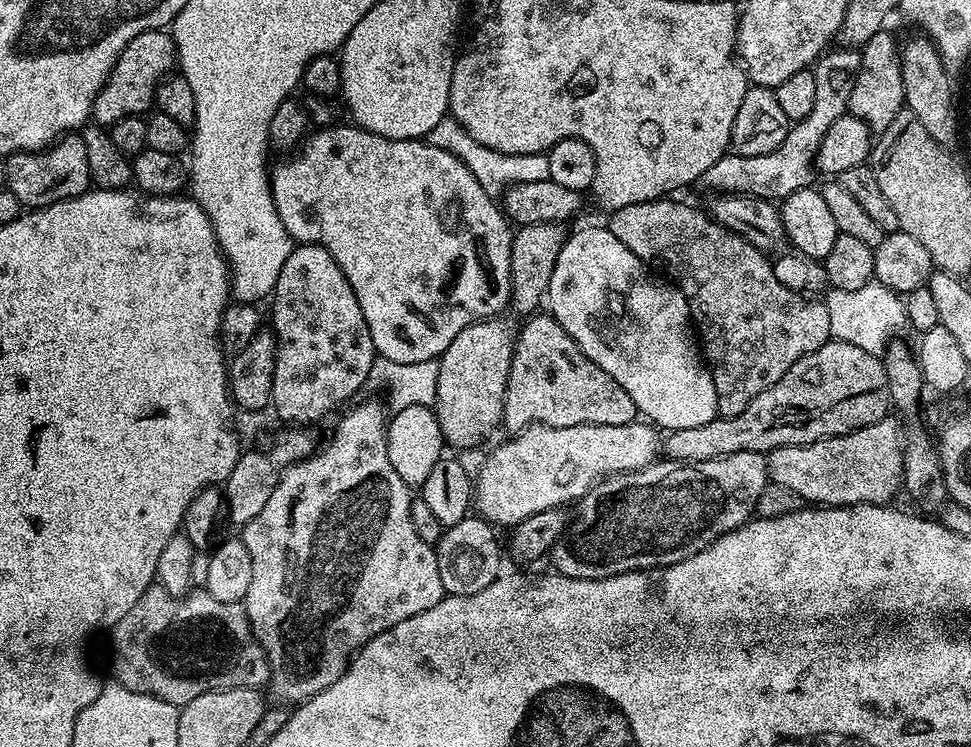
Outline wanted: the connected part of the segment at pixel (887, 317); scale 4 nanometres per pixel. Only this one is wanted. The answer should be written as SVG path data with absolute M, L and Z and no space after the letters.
M872 279L859 290L838 290L832 288L826 297L830 314L830 330L832 339L850 342L850 346L858 346L858 350L866 350L866 354L883 357L889 341L894 334L908 328L908 319L901 293L882 286L882 282Z

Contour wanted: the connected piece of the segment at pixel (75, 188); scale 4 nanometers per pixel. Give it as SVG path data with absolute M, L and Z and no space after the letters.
M65 134L41 152L16 152L3 161L6 187L25 209L45 208L89 191L92 184L87 165L86 144L80 134Z

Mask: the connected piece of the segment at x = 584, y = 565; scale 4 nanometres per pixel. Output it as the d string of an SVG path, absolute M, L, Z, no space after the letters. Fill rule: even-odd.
M735 452L717 460L678 462L667 458L642 470L619 472L597 480L591 490L575 501L568 528L554 542L550 561L557 573L570 578L601 580L614 574L665 568L682 562L710 546L724 532L753 519L759 495L770 483L765 457L758 452Z

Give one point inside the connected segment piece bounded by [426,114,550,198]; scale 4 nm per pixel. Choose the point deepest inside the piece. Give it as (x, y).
(495, 171)

